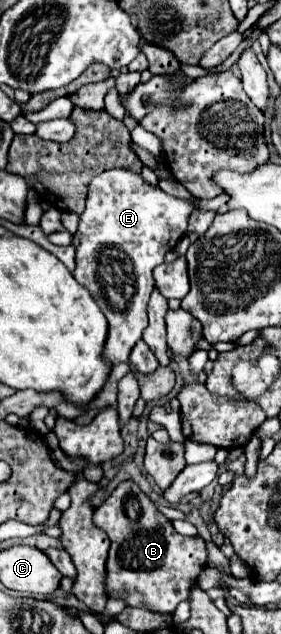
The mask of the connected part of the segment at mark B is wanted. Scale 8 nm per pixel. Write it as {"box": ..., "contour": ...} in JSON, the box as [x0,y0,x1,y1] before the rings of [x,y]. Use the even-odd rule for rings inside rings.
{"box":[93,479,207,615],"contour":[[[133,479],[121,481],[105,503],[95,509],[93,523],[111,539],[105,571],[105,591],[109,599],[123,599],[127,607],[141,607],[159,615],[169,615],[189,597],[189,587],[197,581],[207,563],[205,541],[199,535],[179,535],[171,521],[157,511],[151,497],[145,495]],[[129,499],[139,501],[141,513],[137,519],[127,517],[125,501]]]}

